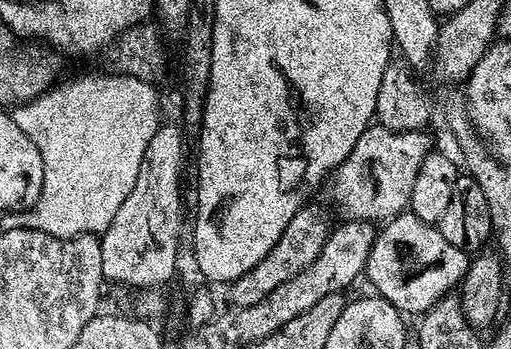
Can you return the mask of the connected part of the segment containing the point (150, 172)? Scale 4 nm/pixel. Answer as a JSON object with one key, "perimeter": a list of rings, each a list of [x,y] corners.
{"perimeter":[[[164,122],[153,133],[153,141],[141,157],[141,169],[137,169],[137,181],[125,197],[113,225],[101,236],[101,265],[104,280],[124,283],[134,289],[159,289],[175,275],[175,258],[179,255],[179,214],[183,211],[183,162],[187,159],[187,147],[183,144],[184,128],[178,122]]]}

